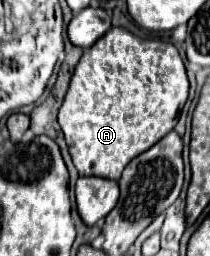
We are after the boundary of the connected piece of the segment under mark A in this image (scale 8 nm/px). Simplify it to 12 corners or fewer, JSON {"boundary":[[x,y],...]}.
{"boundary":[[111,28],[59,124],[79,176],[119,180],[177,124],[171,42]]}

